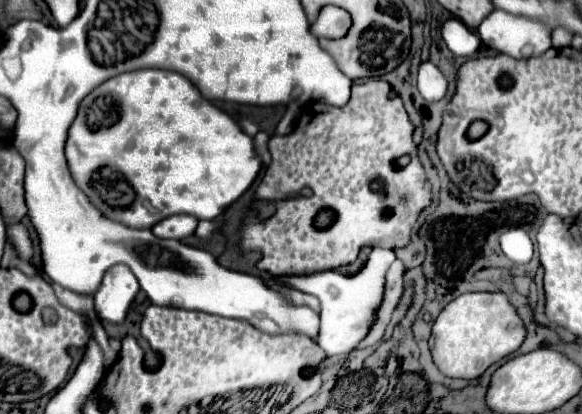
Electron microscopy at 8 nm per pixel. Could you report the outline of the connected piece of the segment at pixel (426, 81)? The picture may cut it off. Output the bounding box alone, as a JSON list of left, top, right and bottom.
[417,62,448,100]

